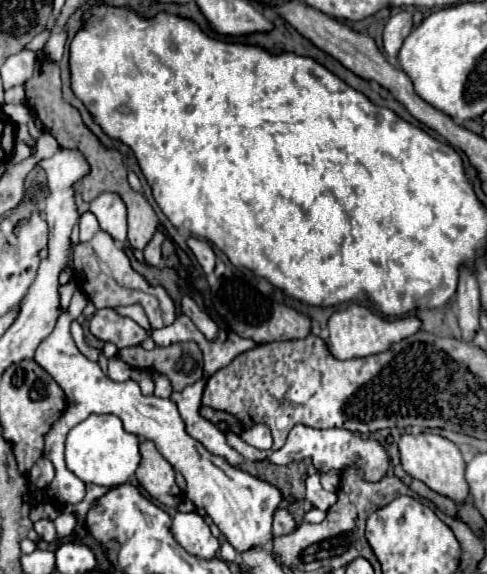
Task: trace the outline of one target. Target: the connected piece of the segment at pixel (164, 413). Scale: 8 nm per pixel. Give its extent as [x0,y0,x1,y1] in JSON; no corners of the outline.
[35,291,281,555]

